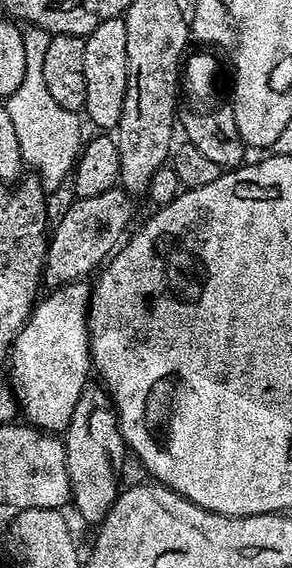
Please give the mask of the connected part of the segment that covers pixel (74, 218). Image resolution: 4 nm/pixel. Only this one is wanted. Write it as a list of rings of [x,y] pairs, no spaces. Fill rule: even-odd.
[[[123,188],[102,192],[99,196],[76,198],[73,206],[61,216],[60,223],[57,226],[55,223],[51,231],[48,255],[44,261],[43,285],[59,288],[87,279],[87,274],[95,275],[109,261],[110,255],[129,233],[133,225],[132,202],[133,195],[127,194]]]

